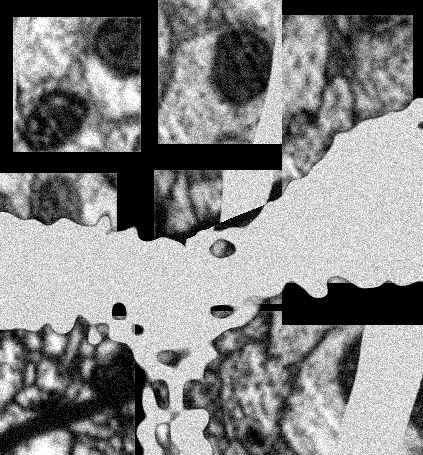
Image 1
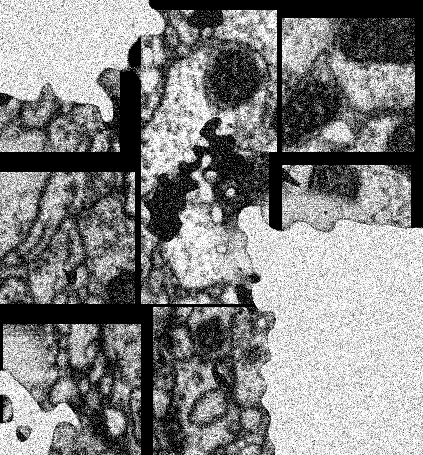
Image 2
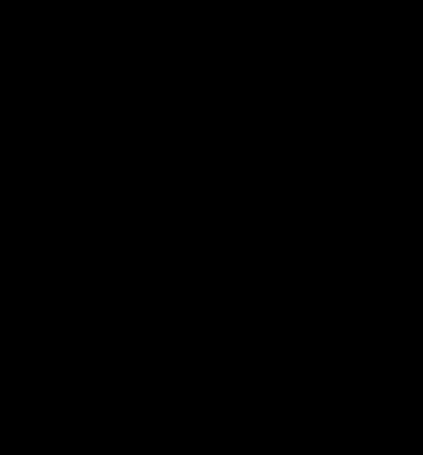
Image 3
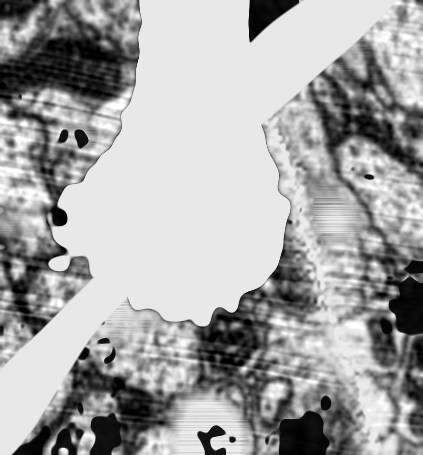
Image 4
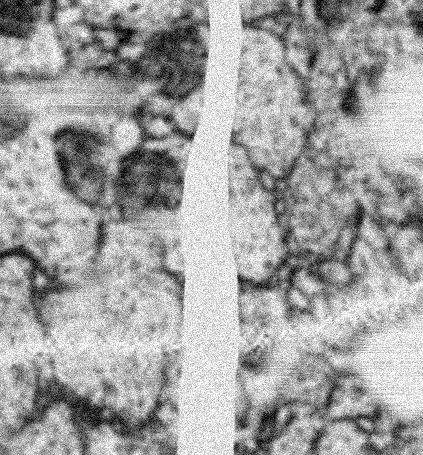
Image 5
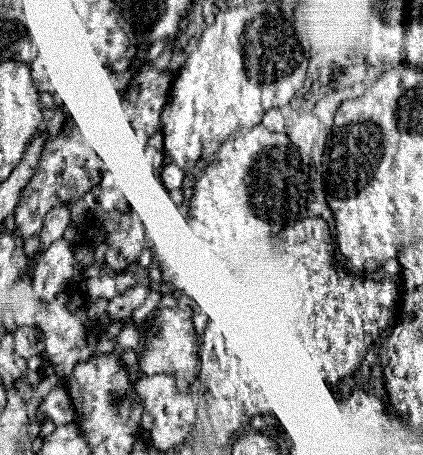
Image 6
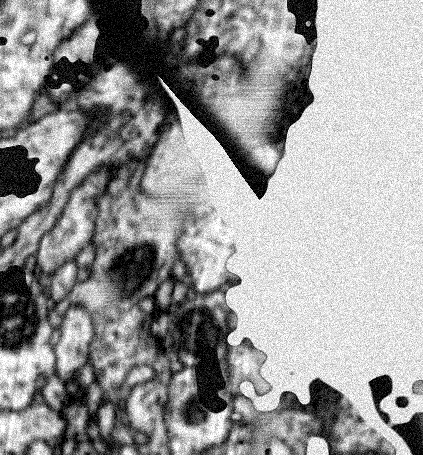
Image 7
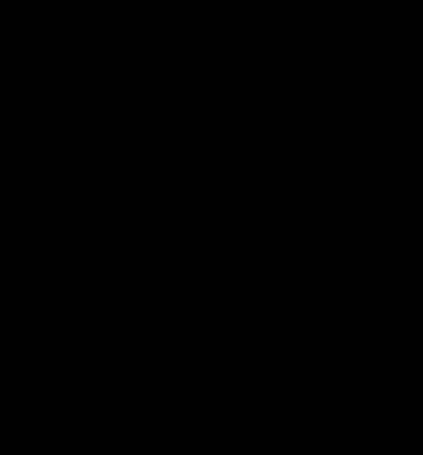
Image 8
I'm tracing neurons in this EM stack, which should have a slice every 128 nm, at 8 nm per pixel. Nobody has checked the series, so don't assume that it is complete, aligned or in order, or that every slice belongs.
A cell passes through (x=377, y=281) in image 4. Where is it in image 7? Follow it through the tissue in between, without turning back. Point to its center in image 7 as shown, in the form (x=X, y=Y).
(x=64, y=279)

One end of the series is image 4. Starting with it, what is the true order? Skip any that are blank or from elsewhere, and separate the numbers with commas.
4, 7, 2, 1, 5, 6

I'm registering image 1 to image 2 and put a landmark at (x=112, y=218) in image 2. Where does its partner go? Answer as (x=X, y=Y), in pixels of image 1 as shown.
(x=249, y=366)

